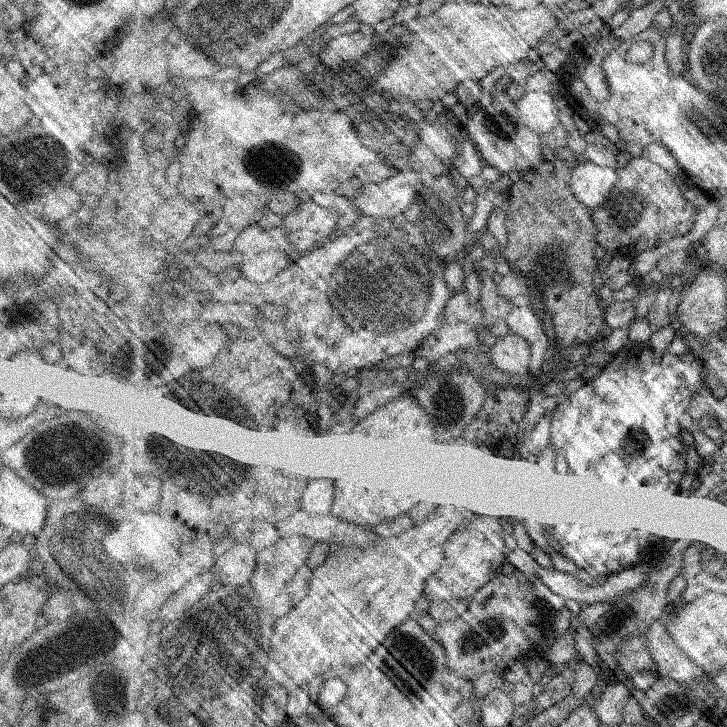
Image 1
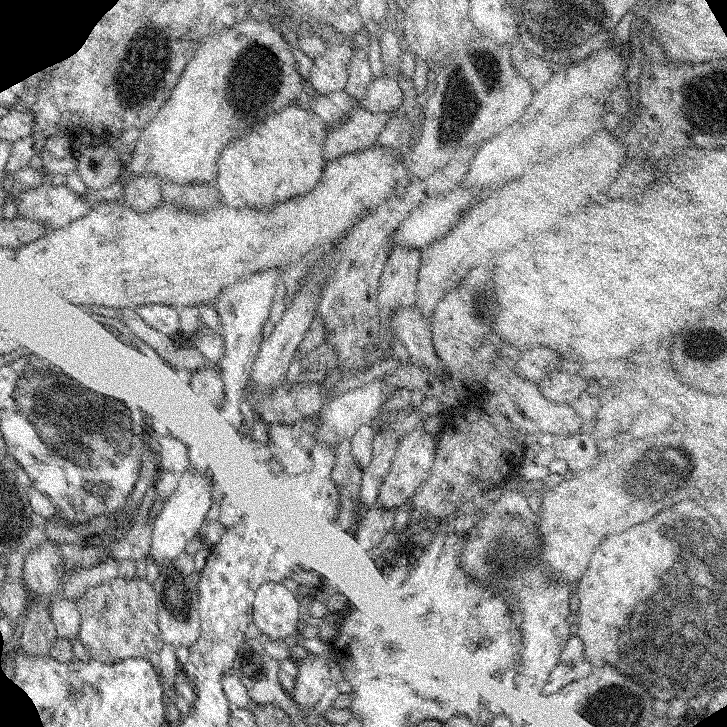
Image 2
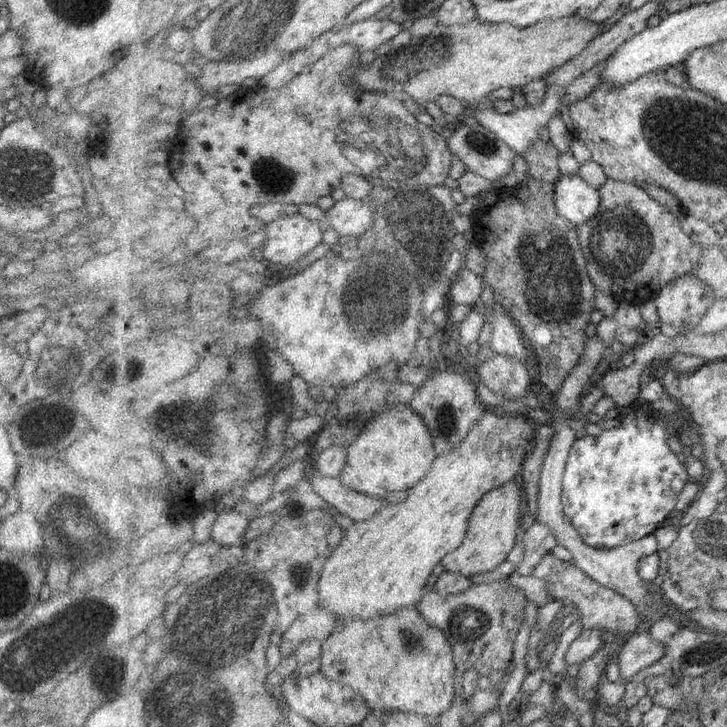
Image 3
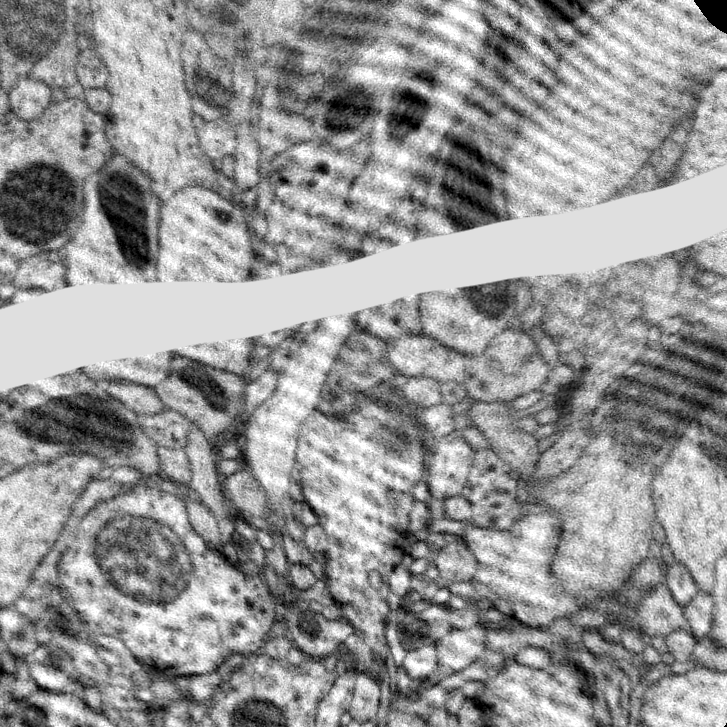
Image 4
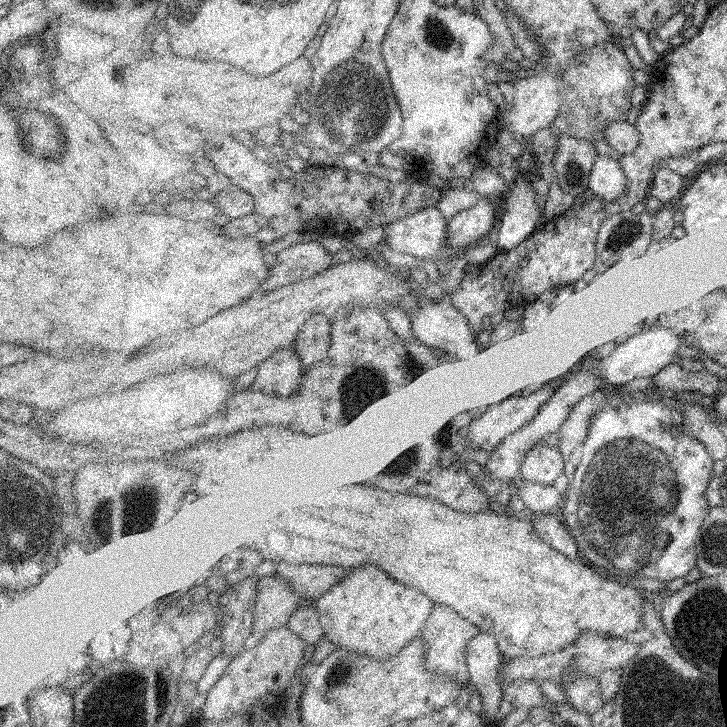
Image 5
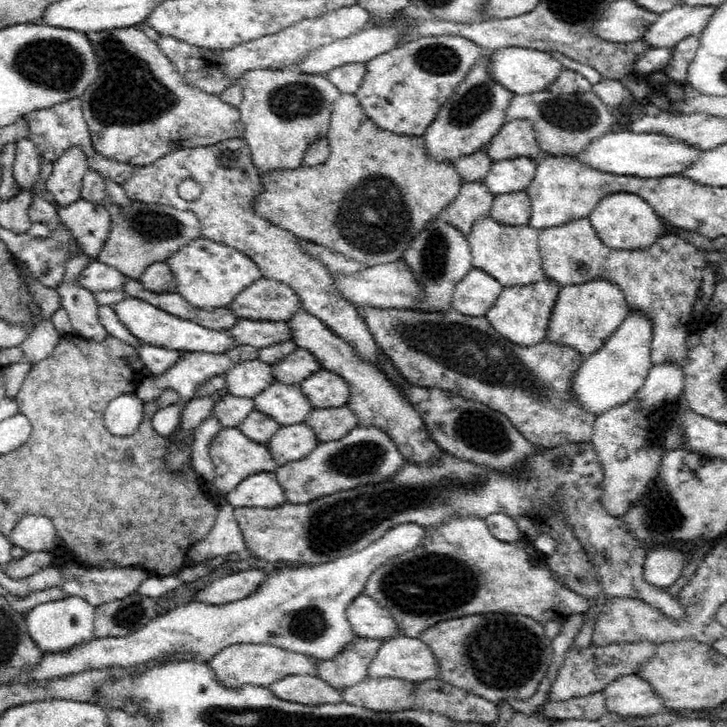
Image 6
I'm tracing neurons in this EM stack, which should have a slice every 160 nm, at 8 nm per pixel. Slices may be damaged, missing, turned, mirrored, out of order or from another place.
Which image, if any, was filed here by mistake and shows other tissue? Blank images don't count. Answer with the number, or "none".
6

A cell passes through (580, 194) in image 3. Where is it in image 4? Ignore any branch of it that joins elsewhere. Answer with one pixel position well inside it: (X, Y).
(328, 716)

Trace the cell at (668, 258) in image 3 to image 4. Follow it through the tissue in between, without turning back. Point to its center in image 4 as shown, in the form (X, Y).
(364, 701)

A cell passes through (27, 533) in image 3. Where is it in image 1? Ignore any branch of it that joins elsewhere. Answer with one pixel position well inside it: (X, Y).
(14, 560)

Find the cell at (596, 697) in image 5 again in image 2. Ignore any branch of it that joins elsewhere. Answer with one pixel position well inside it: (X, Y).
(53, 206)

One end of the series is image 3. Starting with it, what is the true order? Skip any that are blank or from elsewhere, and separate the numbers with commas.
3, 1, 4, 2, 5

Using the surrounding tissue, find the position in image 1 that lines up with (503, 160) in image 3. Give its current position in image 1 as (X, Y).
(510, 143)

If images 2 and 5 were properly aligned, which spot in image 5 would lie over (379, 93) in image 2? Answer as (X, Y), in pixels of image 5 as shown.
(244, 603)

